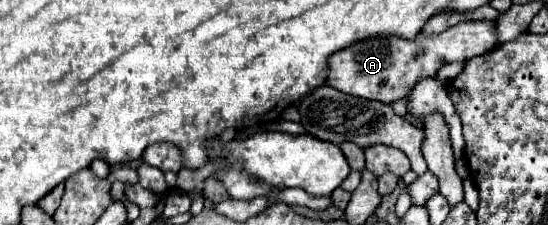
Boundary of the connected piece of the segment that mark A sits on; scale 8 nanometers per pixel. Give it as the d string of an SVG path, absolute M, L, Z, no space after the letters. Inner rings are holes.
M460 21L458 25L446 29L440 35L430 37L418 35L412 41L394 35L372 37L352 47L346 47L330 57L330 75L326 79L326 85L354 97L382 101L390 105L406 97L416 79L434 77L444 63L466 61L470 57L488 53L496 45L498 45L496 21Z

